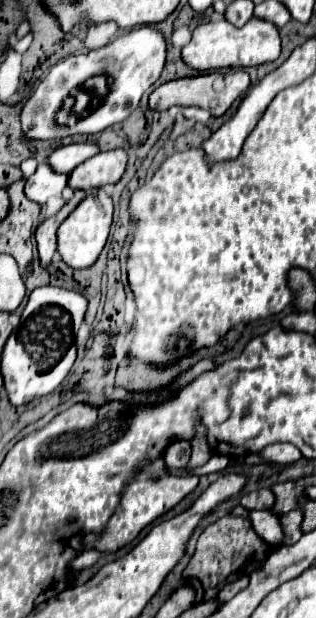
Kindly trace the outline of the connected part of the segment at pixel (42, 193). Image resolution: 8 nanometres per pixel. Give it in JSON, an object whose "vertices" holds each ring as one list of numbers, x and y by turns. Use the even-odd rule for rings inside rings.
{"vertices":[[39,164,35,174,25,180,25,196,37,204,45,204,53,196,61,196,67,186,67,176,55,174,49,164]]}

